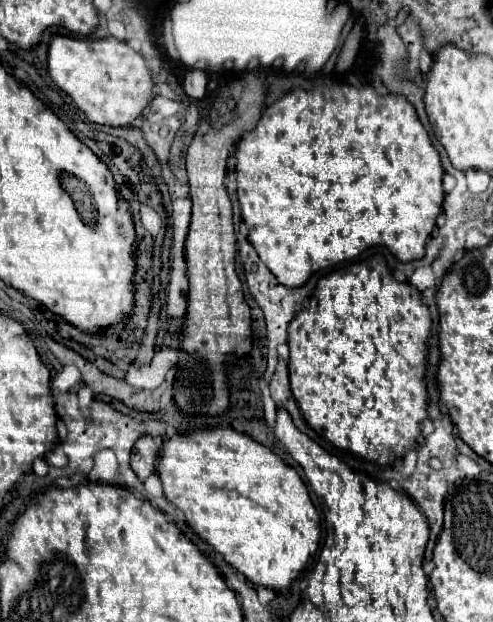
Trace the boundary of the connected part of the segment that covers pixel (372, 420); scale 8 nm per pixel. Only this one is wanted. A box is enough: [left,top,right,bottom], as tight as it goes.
[288,255,430,467]

